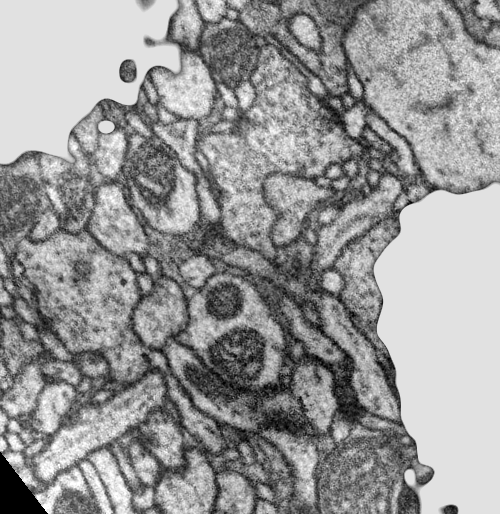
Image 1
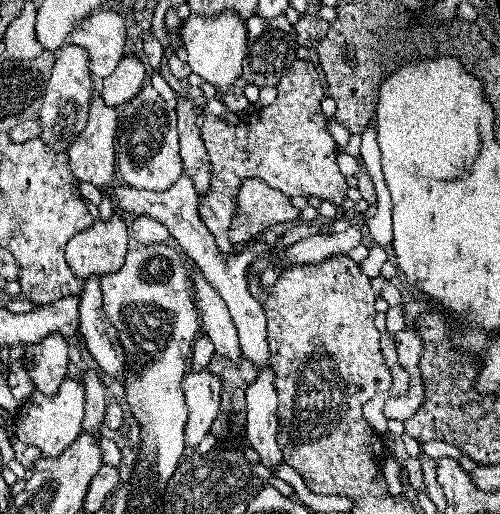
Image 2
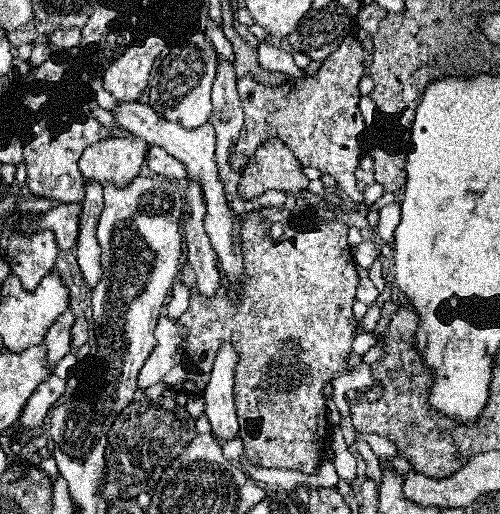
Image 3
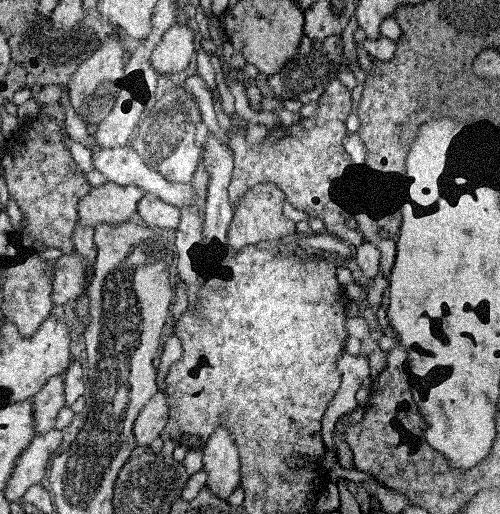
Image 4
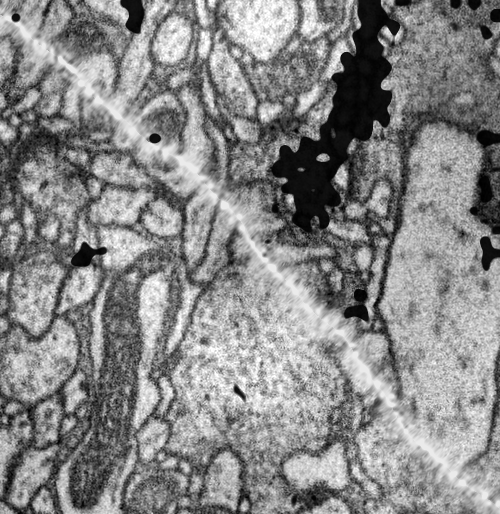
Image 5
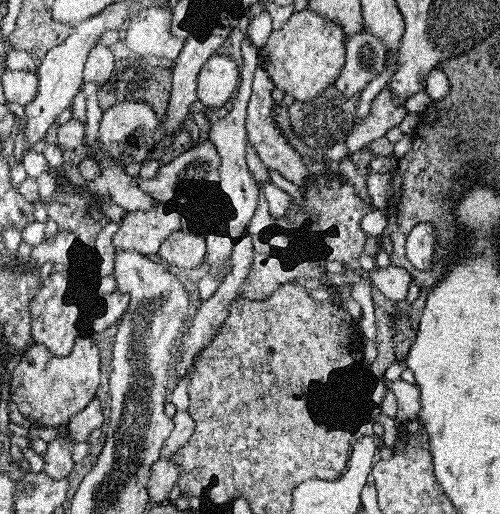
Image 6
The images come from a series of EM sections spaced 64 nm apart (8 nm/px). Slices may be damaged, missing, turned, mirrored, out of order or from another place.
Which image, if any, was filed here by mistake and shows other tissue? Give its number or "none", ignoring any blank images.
none

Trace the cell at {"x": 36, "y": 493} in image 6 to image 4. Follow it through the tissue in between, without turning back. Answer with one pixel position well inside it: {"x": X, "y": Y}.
{"x": 30, "y": 471}

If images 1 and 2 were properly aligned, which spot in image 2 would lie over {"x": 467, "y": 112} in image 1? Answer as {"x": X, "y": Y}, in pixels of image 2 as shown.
{"x": 461, "y": 198}

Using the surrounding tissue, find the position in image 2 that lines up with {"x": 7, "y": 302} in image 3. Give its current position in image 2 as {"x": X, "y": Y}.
{"x": 33, "y": 407}

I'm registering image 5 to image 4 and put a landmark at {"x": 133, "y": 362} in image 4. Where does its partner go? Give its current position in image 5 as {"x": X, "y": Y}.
{"x": 139, "y": 368}

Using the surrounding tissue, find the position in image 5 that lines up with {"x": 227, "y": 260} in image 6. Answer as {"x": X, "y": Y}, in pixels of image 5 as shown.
{"x": 204, "y": 230}

